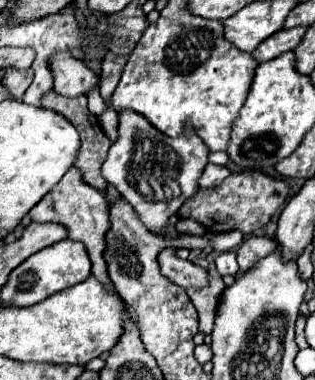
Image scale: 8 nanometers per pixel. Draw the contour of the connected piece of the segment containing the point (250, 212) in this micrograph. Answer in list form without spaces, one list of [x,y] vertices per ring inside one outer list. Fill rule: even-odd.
[[[243,170],[231,174],[221,186],[215,188],[201,188],[195,198],[187,200],[177,216],[191,218],[207,228],[207,232],[227,232],[227,230],[241,230],[245,236],[261,230],[271,216],[281,208],[289,196],[291,186],[285,180],[271,178],[259,170]]]

